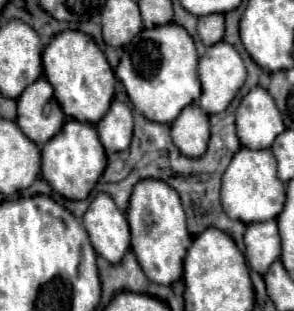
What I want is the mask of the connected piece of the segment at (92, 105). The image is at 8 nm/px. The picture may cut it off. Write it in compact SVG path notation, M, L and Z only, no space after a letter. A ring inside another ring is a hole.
M62 31L58 33L42 53L44 75L54 87L54 97L62 105L62 111L68 117L74 117L82 123L98 123L114 97L116 77L108 65L104 53L92 41L92 37L80 31Z

